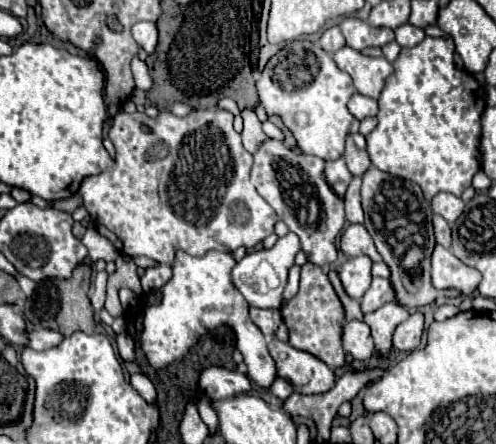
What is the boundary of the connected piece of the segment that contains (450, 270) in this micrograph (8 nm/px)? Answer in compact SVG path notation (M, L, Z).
M436 245L432 253L432 285L436 289L460 289L464 295L472 295L480 279L478 269L464 265L450 249Z

